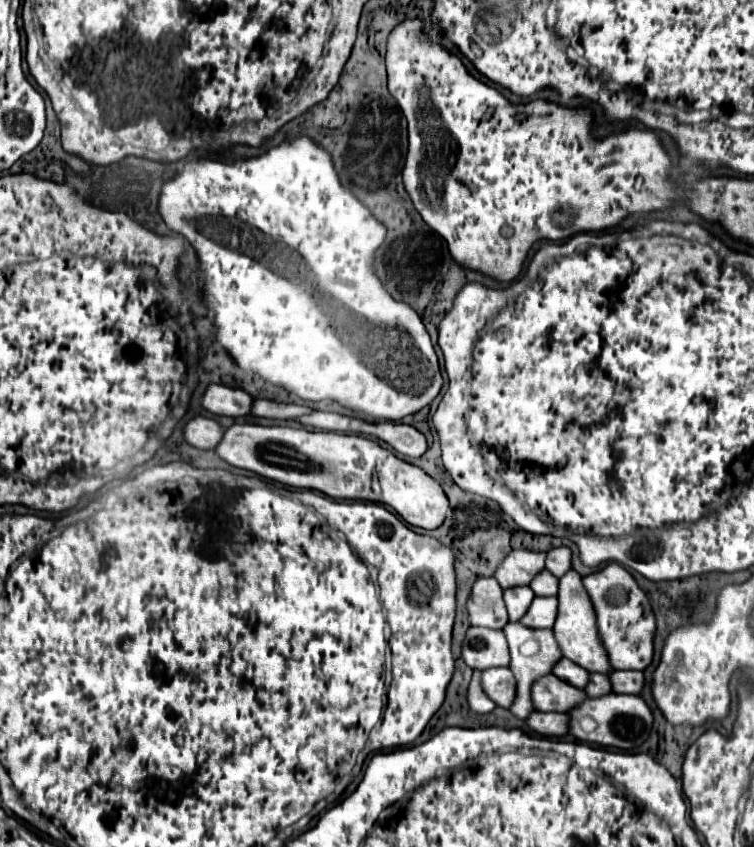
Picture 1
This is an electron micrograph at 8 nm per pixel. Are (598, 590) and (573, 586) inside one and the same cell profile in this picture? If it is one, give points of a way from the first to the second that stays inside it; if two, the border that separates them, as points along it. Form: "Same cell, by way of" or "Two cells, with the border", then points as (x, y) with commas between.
Two cells, with the border (583, 578), (585, 589), (595, 608), (600, 642), (603, 642), (604, 650), (607, 650), (608, 653), (608, 662), (611, 662), (614, 668)

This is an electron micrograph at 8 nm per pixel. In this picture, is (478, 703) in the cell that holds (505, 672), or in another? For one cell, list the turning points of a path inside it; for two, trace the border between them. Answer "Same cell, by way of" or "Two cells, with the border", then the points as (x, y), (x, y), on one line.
Two cells, with the border (482, 670), (482, 674), (480, 674), (480, 682), (483, 691), (485, 691), (485, 693), (496, 703), (497, 709)

